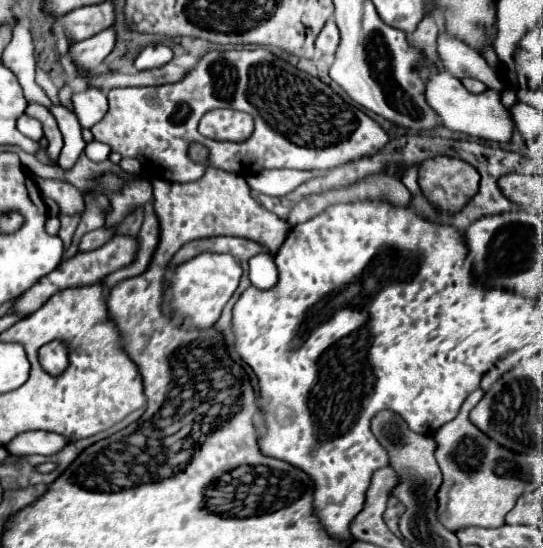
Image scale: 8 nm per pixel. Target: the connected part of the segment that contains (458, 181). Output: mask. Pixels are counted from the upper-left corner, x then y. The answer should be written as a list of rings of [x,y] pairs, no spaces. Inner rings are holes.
[[[436,156],[420,164],[418,184],[424,198],[440,212],[456,214],[478,192],[480,176],[472,166],[458,158]]]

